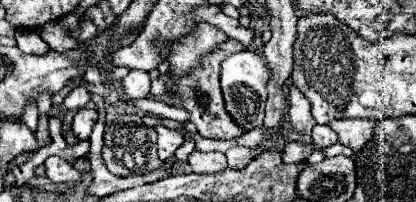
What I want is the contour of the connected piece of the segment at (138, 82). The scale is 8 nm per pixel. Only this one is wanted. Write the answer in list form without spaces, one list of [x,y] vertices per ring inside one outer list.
[[[131,71],[121,79],[121,87],[131,99],[147,99],[151,91],[151,77],[147,71]]]

